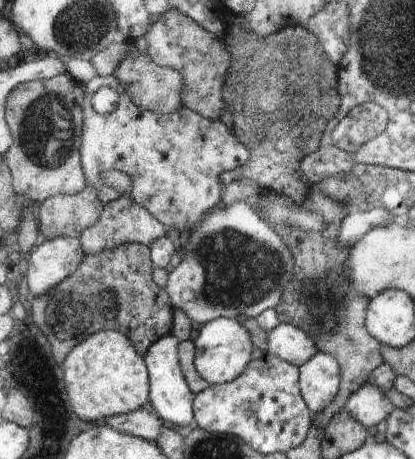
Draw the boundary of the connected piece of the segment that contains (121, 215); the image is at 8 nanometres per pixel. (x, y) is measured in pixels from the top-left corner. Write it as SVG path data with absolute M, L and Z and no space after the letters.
M124 194L118 200L104 203L103 213L100 215L98 222L82 231L79 241L83 253L88 255L97 254L103 250L113 250L114 247L126 243L138 243L150 247L159 238L165 237L167 232L168 229L160 220L157 220L152 213L141 207L140 204L135 203L129 194Z

